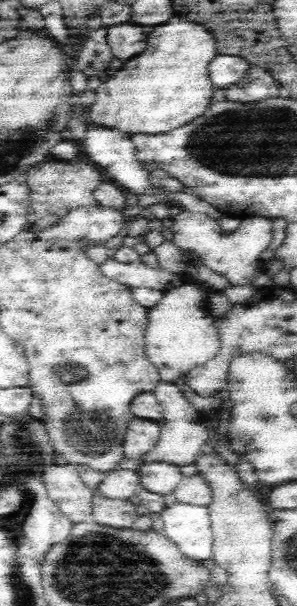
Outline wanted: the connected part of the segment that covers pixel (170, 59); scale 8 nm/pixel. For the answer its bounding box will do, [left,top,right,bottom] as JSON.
[88,17,219,135]

